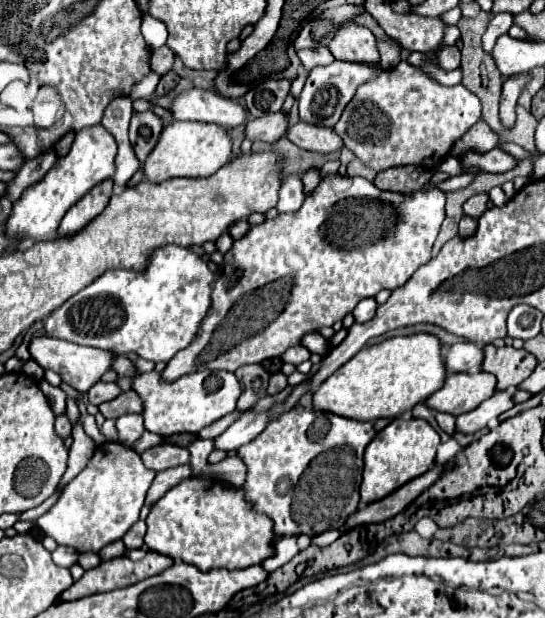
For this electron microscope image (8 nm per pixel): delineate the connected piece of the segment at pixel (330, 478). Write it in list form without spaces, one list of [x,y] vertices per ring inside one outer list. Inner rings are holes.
[[[295,405],[277,419],[269,419],[265,431],[261,431],[251,443],[237,449],[237,457],[241,457],[247,467],[247,477],[241,485],[243,499],[253,507],[253,511],[267,515],[273,521],[275,539],[291,535],[315,537],[327,529],[341,529],[359,507],[363,451],[373,437],[373,423]],[[283,479],[291,483],[287,491],[281,491]]]

